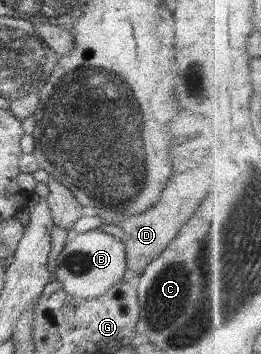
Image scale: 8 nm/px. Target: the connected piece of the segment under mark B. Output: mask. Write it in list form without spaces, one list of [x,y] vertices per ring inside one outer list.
[[[97,229],[84,234],[71,231],[57,257],[53,279],[57,279],[64,290],[75,298],[95,299],[105,295],[111,286],[124,280],[126,270],[126,246],[121,239]]]

